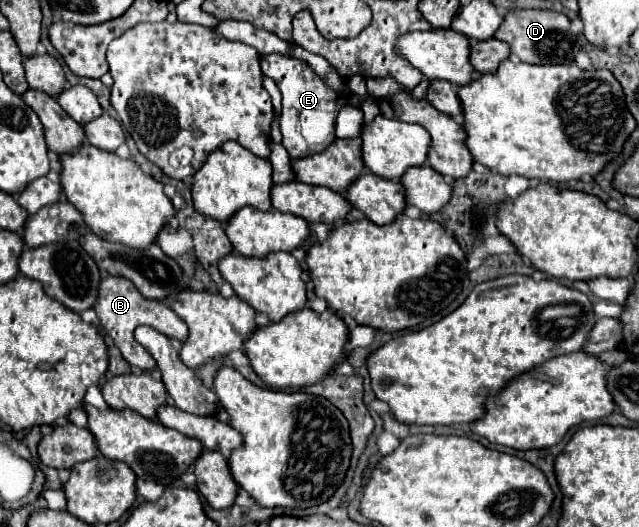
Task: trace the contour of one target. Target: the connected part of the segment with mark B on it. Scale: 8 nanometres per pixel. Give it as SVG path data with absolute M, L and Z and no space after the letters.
M106 276L102 280L102 284L100 284L100 298L98 298L96 306L94 306L94 312L98 314L98 318L100 318L106 334L114 338L114 344L120 348L124 360L130 366L140 368L142 372L154 370L156 368L156 360L148 354L148 350L144 350L144 346L140 346L134 340L132 328L144 324L144 326L150 326L150 328L162 332L164 336L176 338L180 342L184 342L184 338L188 336L188 326L174 314L172 308L168 308L164 302L156 302L156 300L144 298L140 294L140 290L136 290L134 282L130 282L126 278L120 278L120 276Z

